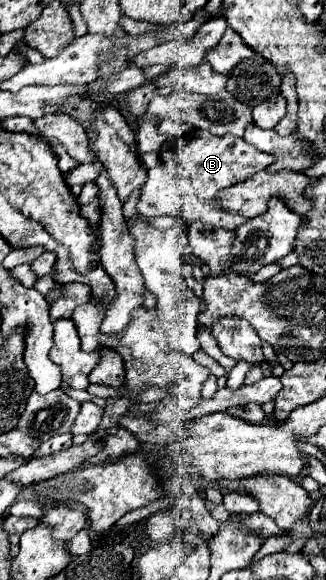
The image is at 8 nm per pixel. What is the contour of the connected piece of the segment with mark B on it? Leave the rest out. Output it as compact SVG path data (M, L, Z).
M192 130L186 136L174 140L170 144L172 152L169 152L169 144L164 146L159 154L159 161L162 162L148 169L148 178L141 188L141 197L136 206L138 215L145 219L162 215L174 217L175 209L179 207L177 216L184 222L202 220L210 226L236 230L244 222L244 216L224 212L218 206L216 194L222 188L240 182L240 178L244 180L256 172L266 170L274 161L273 155L262 152L246 142L244 144L242 138L236 138L232 134L212 136L208 134L208 130Z

